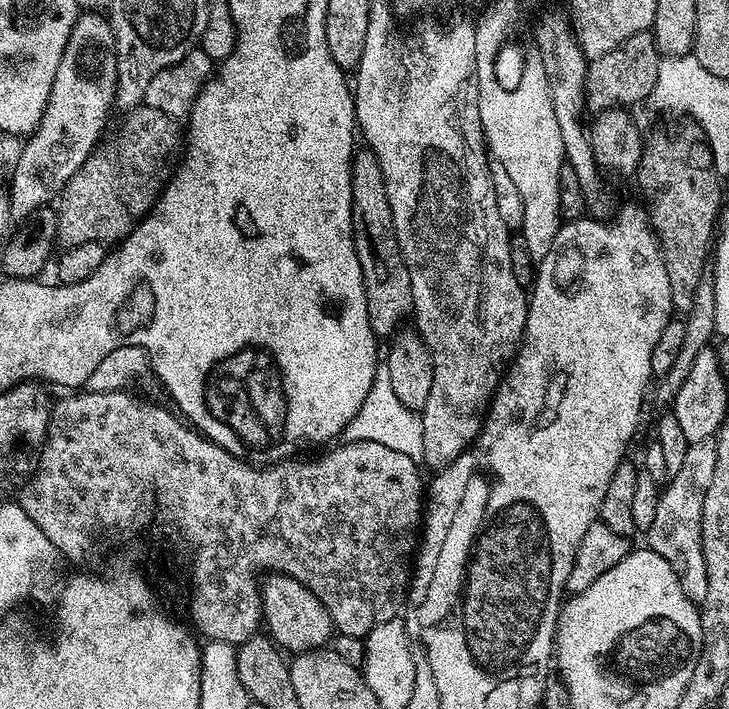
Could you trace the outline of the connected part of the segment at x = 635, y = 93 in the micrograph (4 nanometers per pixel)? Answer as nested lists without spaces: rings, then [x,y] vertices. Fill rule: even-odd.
[[[651,31],[634,34],[626,38],[626,42],[614,46],[614,50],[606,55],[595,57],[588,65],[588,77],[584,87],[587,107],[597,114],[607,108],[633,106],[639,100],[647,101],[654,90],[654,82],[658,82],[661,59]]]

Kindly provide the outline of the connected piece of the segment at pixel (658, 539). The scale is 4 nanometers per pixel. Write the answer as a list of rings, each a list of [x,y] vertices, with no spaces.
[[[661,495],[658,502],[658,514],[654,514],[654,522],[646,529],[647,547],[653,552],[662,554],[672,563],[672,569],[678,573],[684,583],[684,591],[693,601],[703,602],[706,598],[708,575],[706,574],[706,558],[702,544],[702,514],[704,502],[699,495],[683,500],[680,496]]]

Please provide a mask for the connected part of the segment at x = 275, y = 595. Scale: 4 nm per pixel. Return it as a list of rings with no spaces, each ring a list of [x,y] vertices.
[[[280,572],[265,575],[260,597],[264,611],[263,627],[285,653],[309,652],[311,648],[325,647],[333,639],[334,625],[326,606],[322,606],[319,598],[293,576],[284,576]]]

